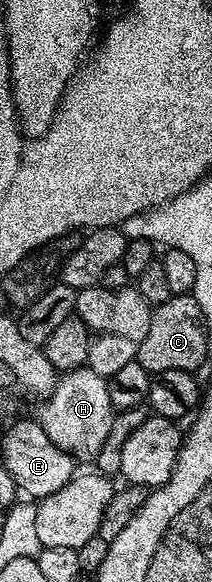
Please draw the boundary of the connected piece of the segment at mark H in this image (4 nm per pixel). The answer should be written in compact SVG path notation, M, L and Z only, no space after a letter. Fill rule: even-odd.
M87 367L63 372L57 378L50 396L39 405L42 406L36 414L37 423L44 427L44 435L48 435L48 439L52 439L56 447L60 447L79 462L93 462L97 458L100 447L104 447L104 439L108 439L108 427L112 427L116 412L110 402L107 378L94 374Z

